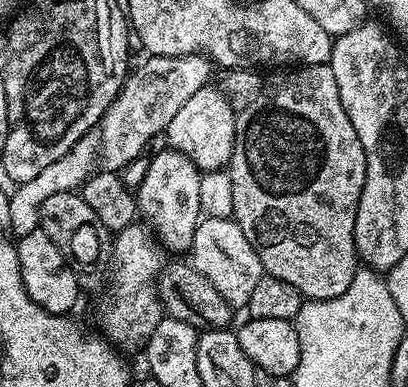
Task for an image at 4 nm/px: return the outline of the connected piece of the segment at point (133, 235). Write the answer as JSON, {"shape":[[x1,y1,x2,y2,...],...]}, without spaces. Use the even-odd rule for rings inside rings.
{"shape":[[137,221,131,223,126,229,115,232,112,262,110,268,112,296,109,299,102,300,100,308,96,311,96,319,100,322,101,327,99,327,99,330,104,338,117,349,125,349,124,347,143,348,150,337,150,333,154,333,154,329,158,329,158,325,166,318,158,290,158,280,166,266,166,252,160,246,160,240,152,234,151,230,143,222]]}

